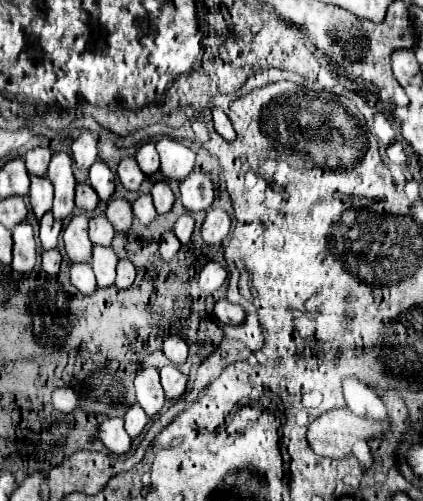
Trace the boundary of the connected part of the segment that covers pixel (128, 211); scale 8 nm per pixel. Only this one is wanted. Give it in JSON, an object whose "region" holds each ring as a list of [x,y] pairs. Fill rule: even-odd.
{"region":[[[124,198],[110,200],[104,214],[106,214],[106,218],[110,220],[110,224],[114,226],[116,232],[126,232],[132,224],[132,216],[134,216],[130,202],[126,202]]]}

